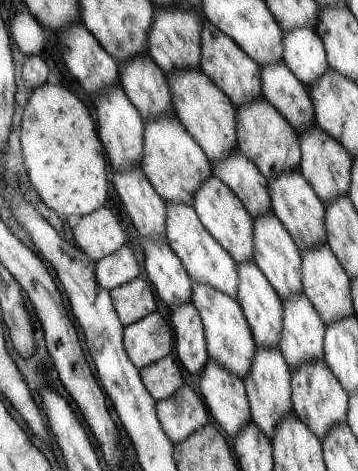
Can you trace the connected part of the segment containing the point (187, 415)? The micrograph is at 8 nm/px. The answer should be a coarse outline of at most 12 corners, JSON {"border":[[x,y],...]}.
{"border":[[190,385],[158,403],[159,421],[174,444],[208,425]]}

